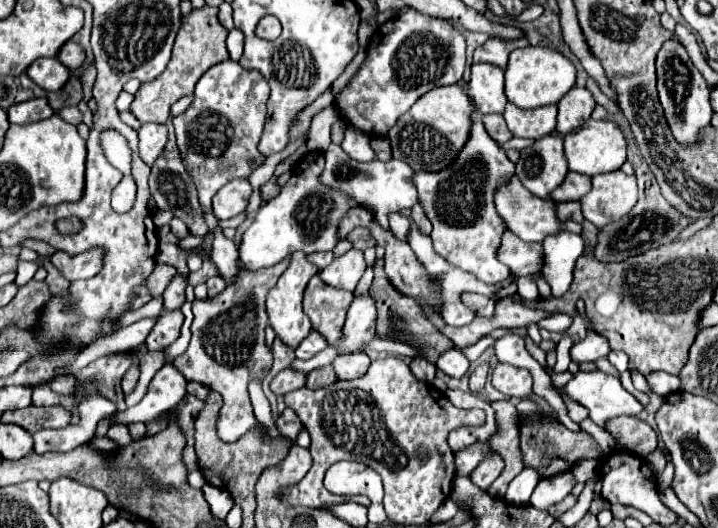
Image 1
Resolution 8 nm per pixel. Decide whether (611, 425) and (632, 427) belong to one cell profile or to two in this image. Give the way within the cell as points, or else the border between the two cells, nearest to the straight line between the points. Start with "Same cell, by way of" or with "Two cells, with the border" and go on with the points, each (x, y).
Same cell, by way of (621, 428)

